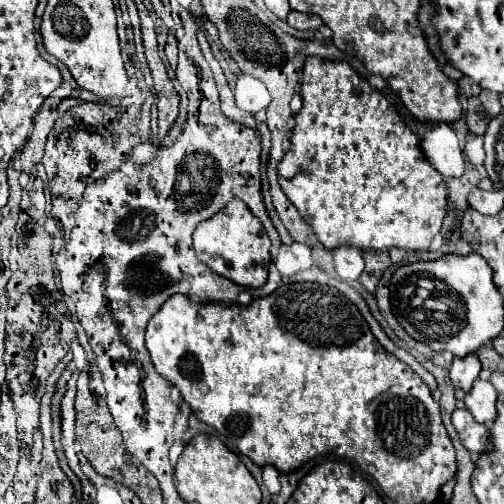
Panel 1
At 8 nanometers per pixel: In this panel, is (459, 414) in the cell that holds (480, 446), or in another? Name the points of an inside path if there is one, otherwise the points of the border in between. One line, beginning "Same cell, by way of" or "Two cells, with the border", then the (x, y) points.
Same cell, by way of (468, 425)

